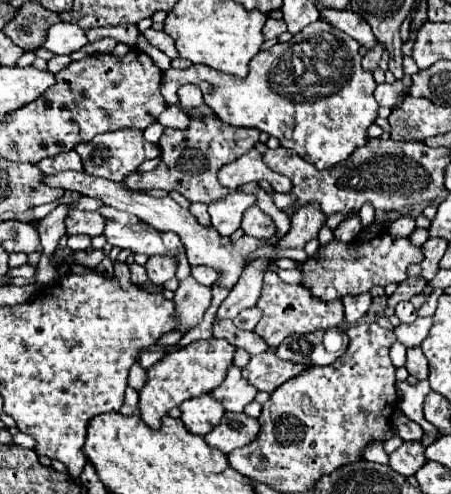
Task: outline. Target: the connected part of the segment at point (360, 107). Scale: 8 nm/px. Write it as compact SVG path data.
M316 20L300 34L292 36L290 42L276 44L270 50L258 52L250 60L250 72L244 80L200 64L190 66L188 70L168 68L163 72L161 94L168 105L175 105L178 103L178 89L184 84L196 84L204 94L204 102L220 120L244 128L258 128L268 136L278 138L282 148L290 148L304 160L314 164L318 170L326 170L346 160L358 146L364 146L368 142L368 126L374 124L378 116L378 102L372 94L376 82L372 78L372 72L362 70L362 56L358 54L358 48L360 44L356 44L356 40L352 40L348 34L332 28L332 24L324 24L324 20Z

